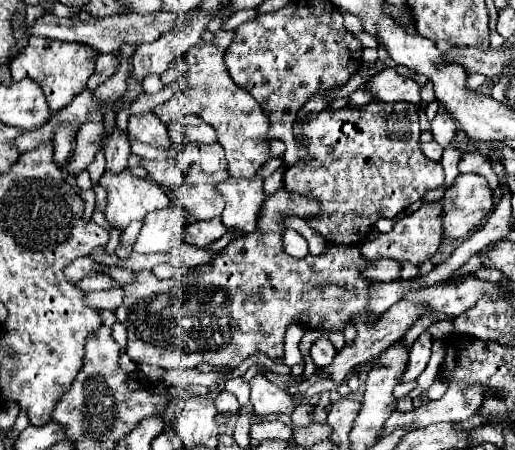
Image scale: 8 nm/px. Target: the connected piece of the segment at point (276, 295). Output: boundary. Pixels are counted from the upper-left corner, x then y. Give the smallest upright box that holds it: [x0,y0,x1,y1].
[115,189,371,369]

